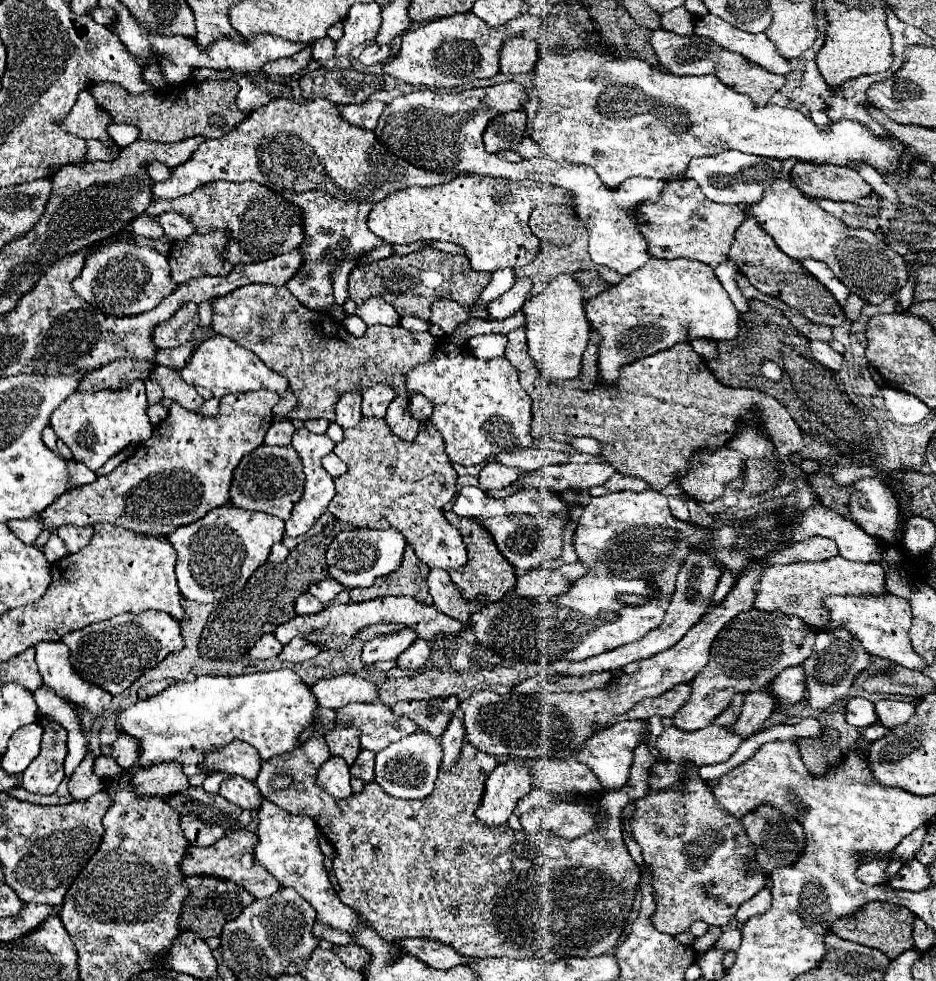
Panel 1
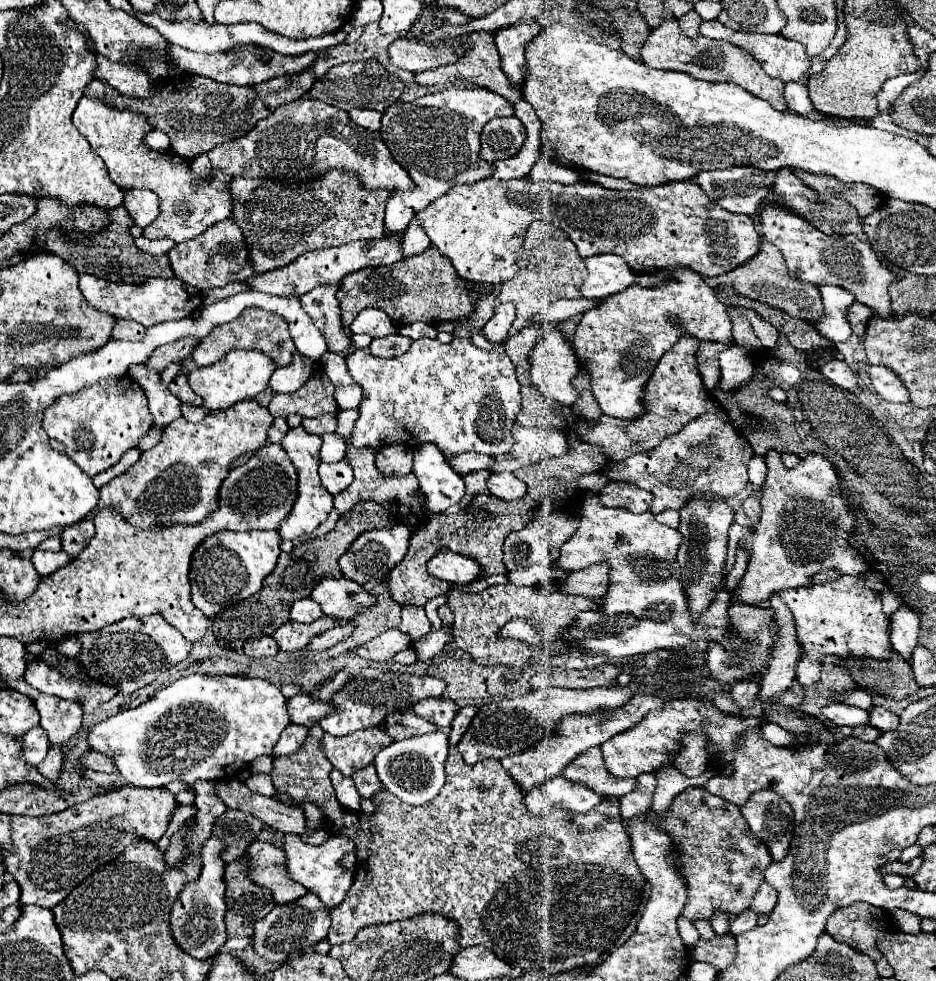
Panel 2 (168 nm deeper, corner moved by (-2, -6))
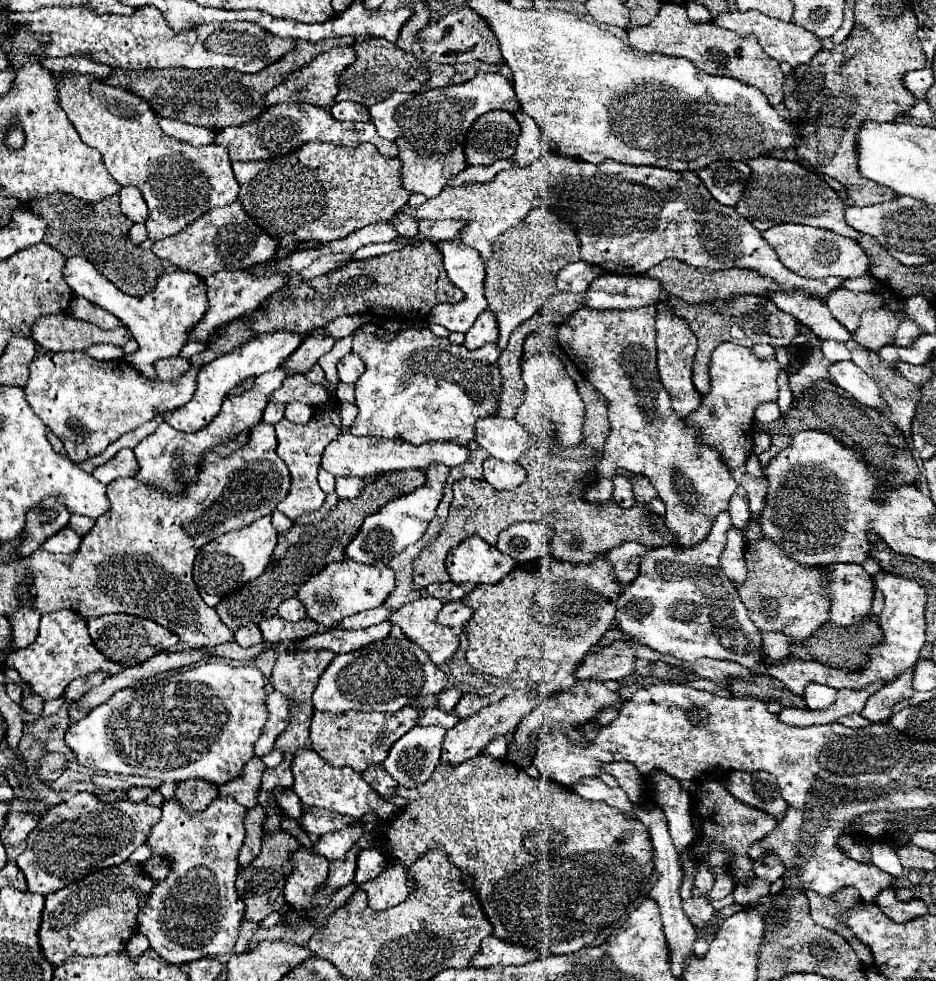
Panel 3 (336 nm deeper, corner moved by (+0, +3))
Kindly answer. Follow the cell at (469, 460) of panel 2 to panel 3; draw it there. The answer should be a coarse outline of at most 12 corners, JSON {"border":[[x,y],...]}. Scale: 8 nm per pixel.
{"border":[[342,431],[322,455],[334,477],[462,465],[468,449]]}

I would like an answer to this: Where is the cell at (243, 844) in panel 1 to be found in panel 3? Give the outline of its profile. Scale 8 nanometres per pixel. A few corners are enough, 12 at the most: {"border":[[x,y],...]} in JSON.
{"border":[[312,851],[292,853],[286,903],[310,909],[328,877],[328,861]]}

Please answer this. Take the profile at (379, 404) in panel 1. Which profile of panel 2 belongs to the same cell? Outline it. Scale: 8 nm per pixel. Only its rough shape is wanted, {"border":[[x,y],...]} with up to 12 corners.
{"border":[[414,340],[346,358],[356,446],[508,454],[522,410],[506,352]]}

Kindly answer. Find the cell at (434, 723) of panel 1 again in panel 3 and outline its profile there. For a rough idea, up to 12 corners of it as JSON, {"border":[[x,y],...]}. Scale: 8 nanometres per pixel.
{"border":[[448,687],[440,693],[438,705],[452,711],[460,701],[462,691],[458,687]]}

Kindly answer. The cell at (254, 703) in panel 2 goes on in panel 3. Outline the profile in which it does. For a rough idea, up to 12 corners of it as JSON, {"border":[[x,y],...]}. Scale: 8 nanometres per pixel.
{"border":[[256,667],[116,691],[66,729],[86,769],[224,785],[266,723]]}

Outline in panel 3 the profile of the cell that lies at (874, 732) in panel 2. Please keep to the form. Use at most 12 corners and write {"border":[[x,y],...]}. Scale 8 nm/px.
{"border":[[856,713],[842,717],[844,727],[868,727],[868,719]]}

